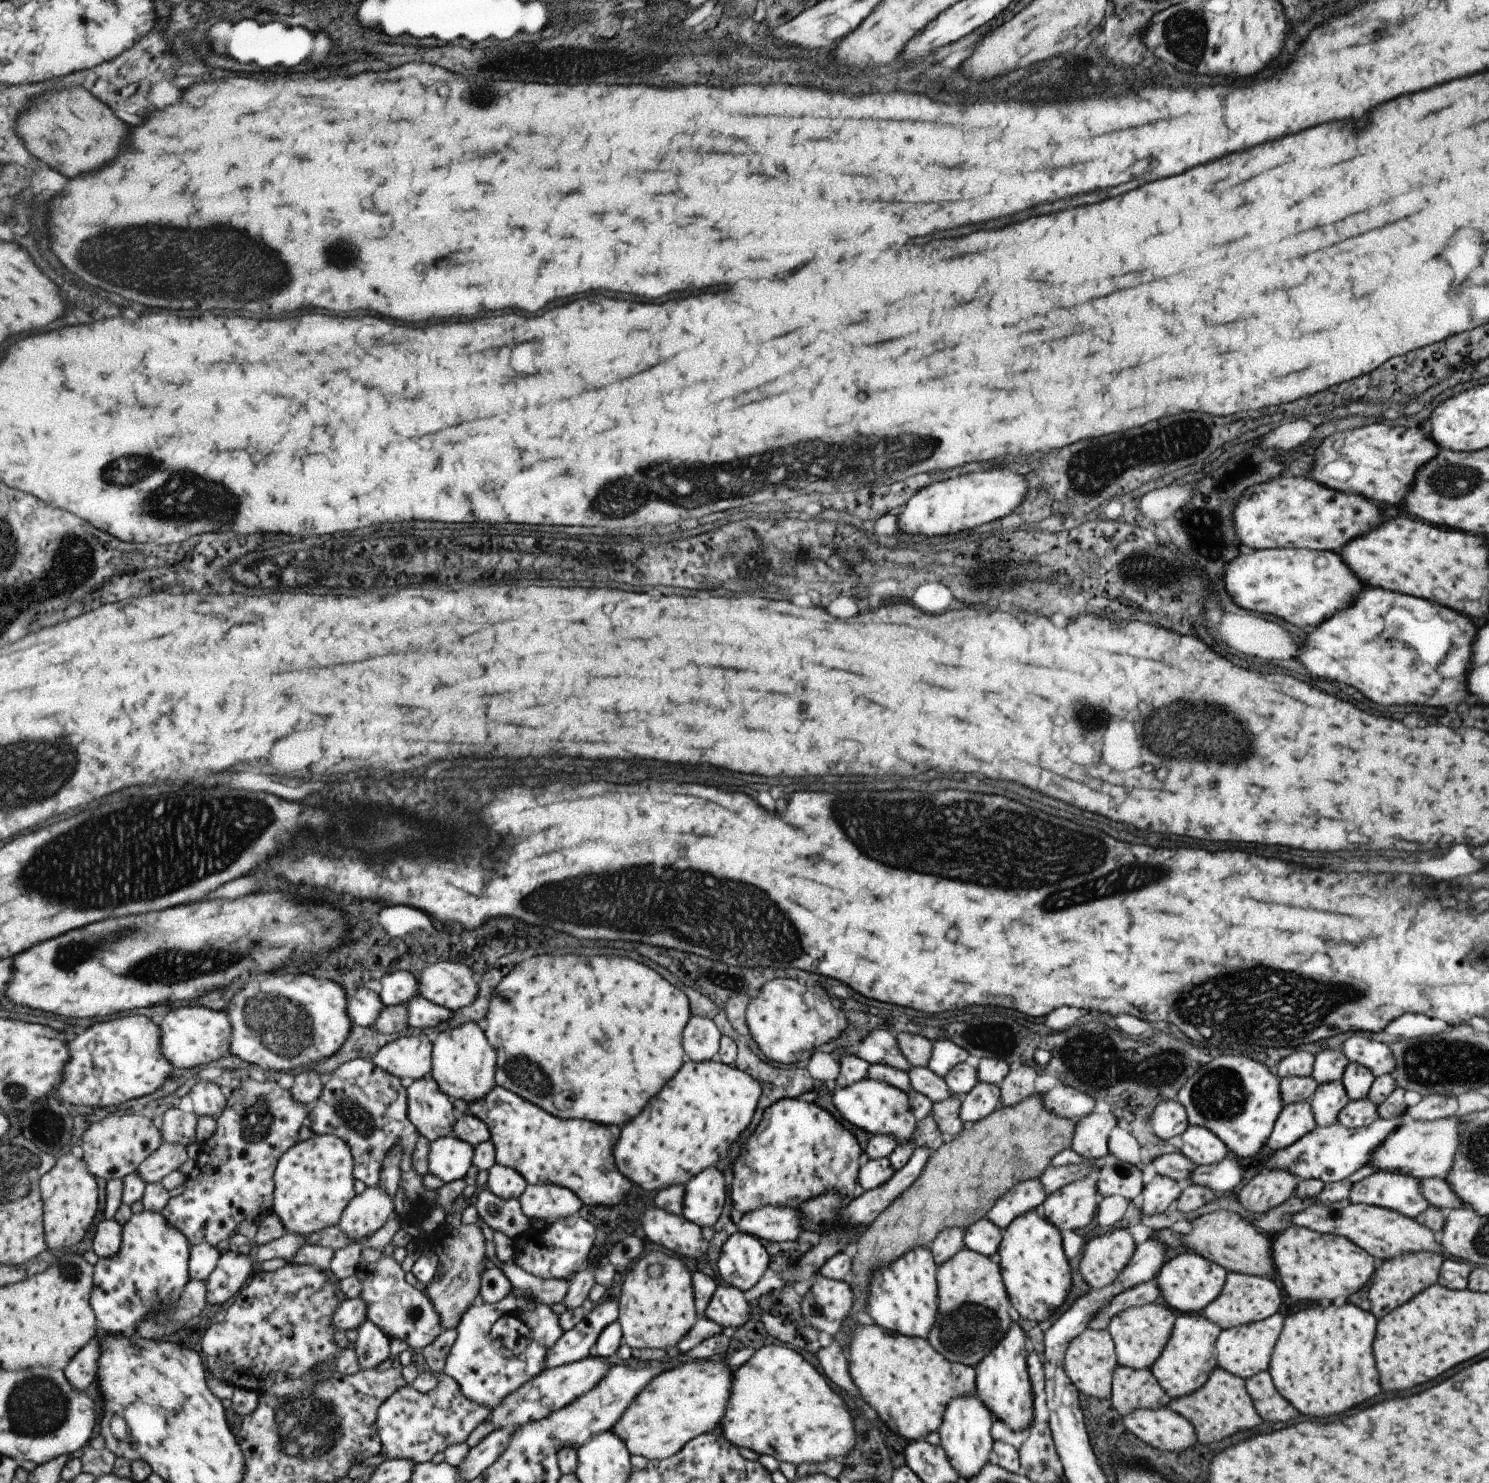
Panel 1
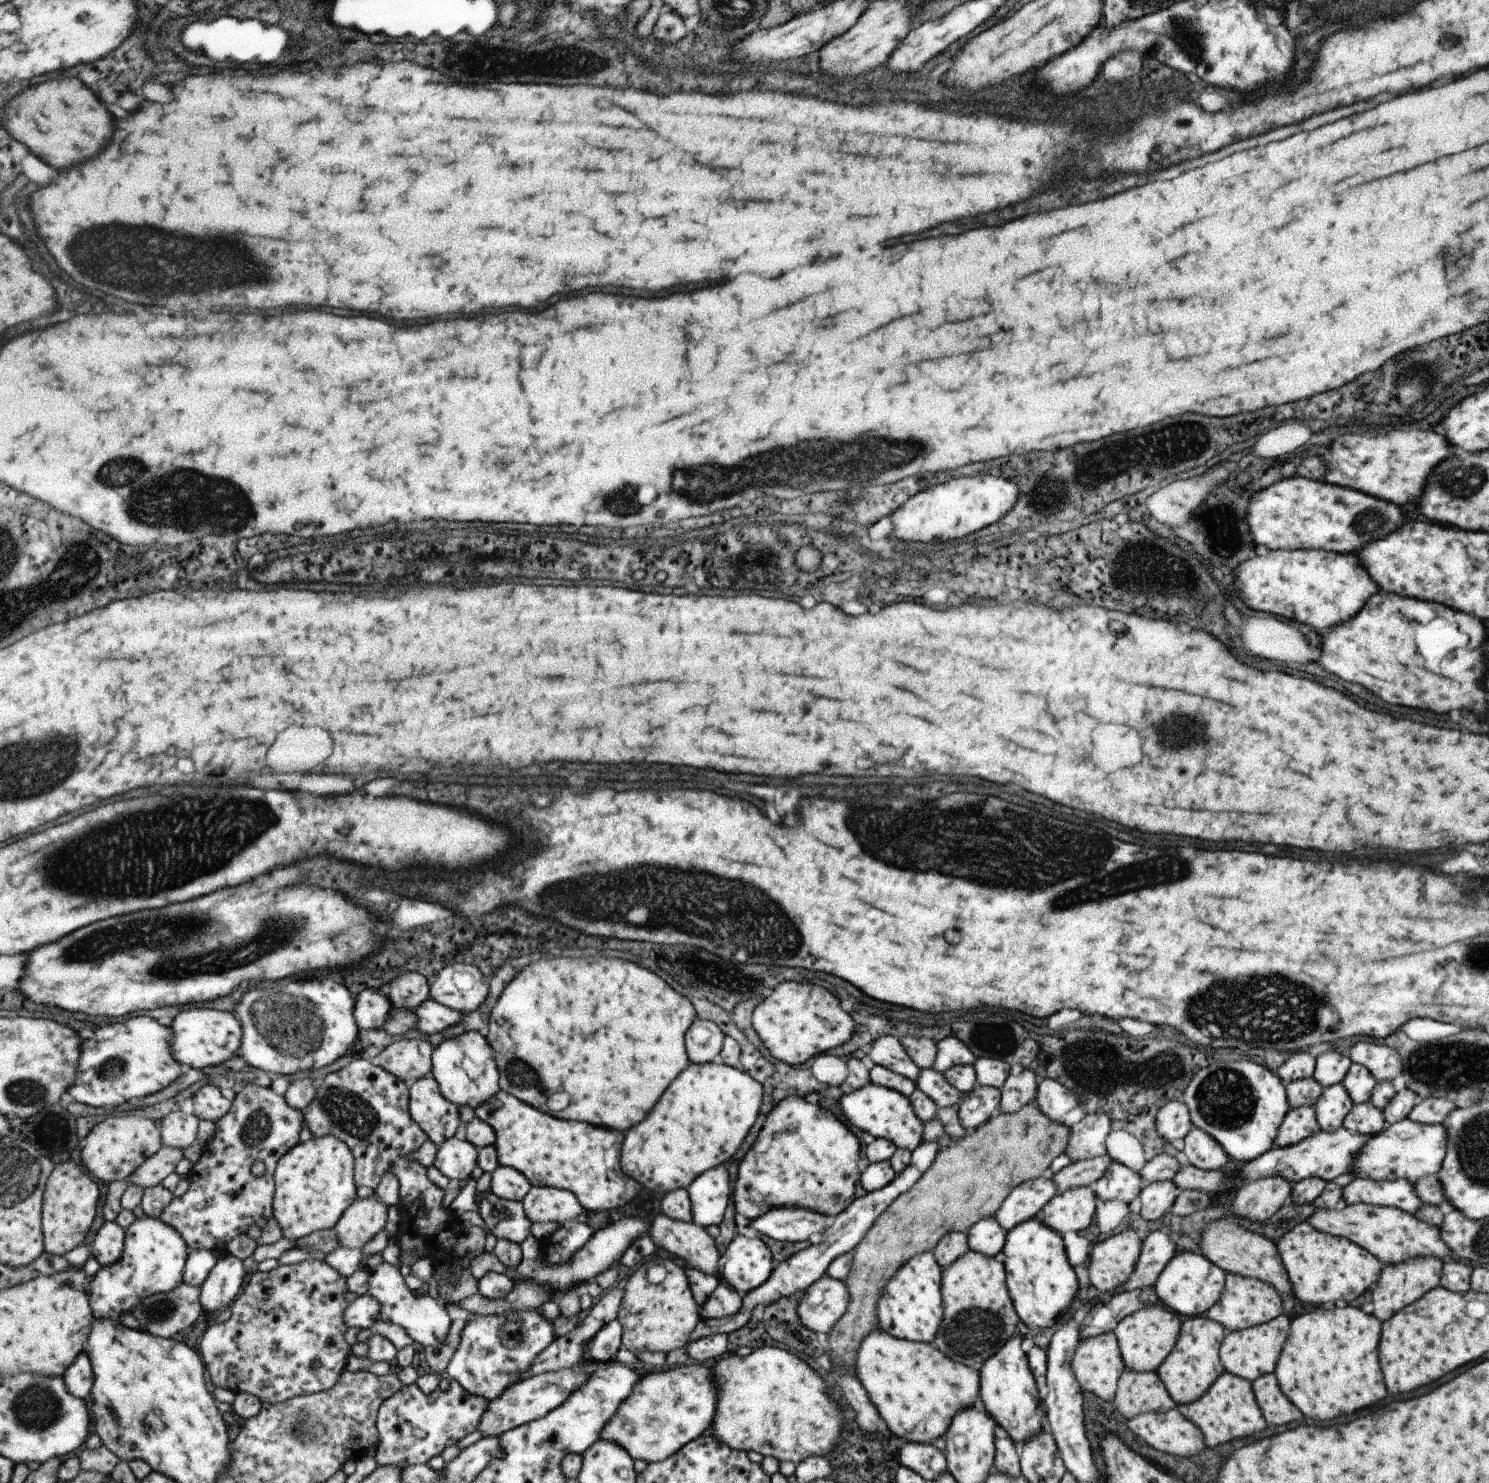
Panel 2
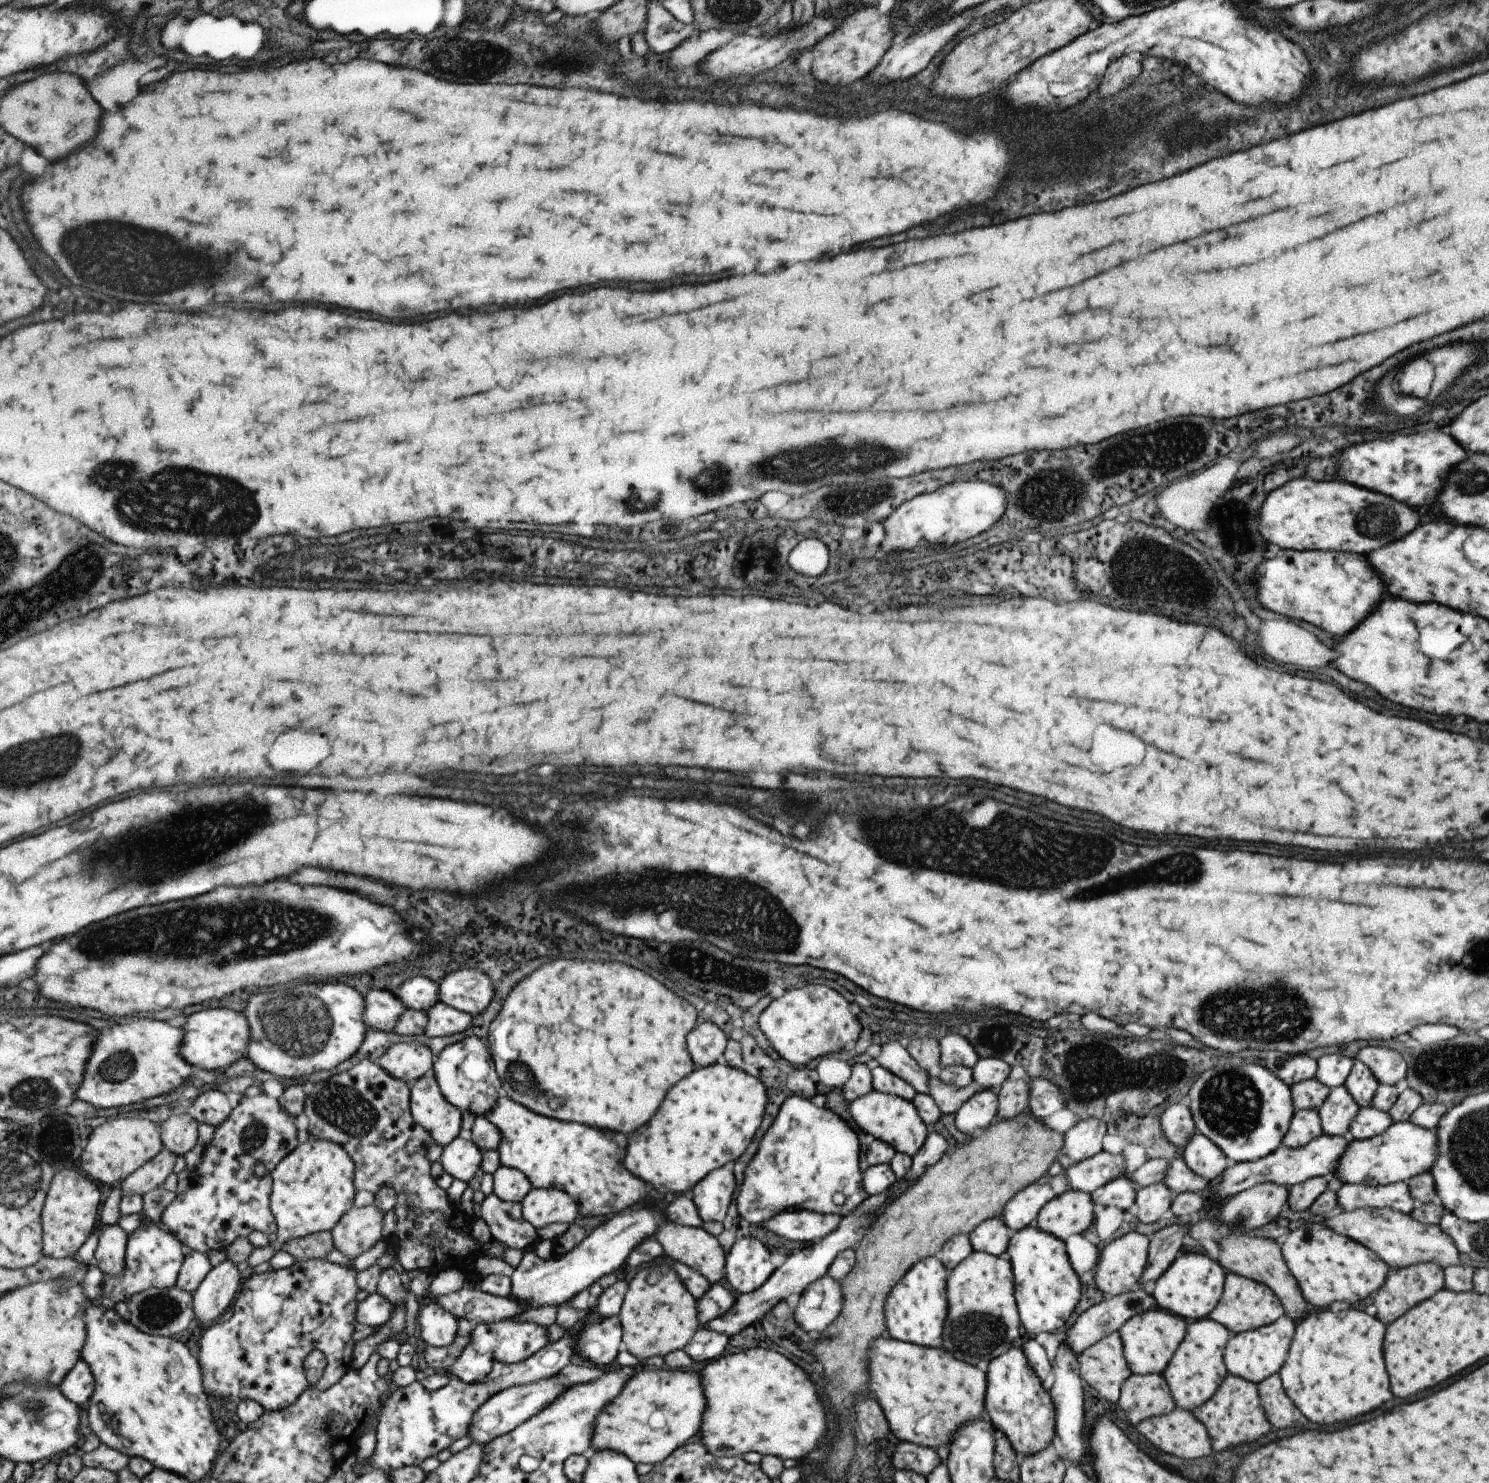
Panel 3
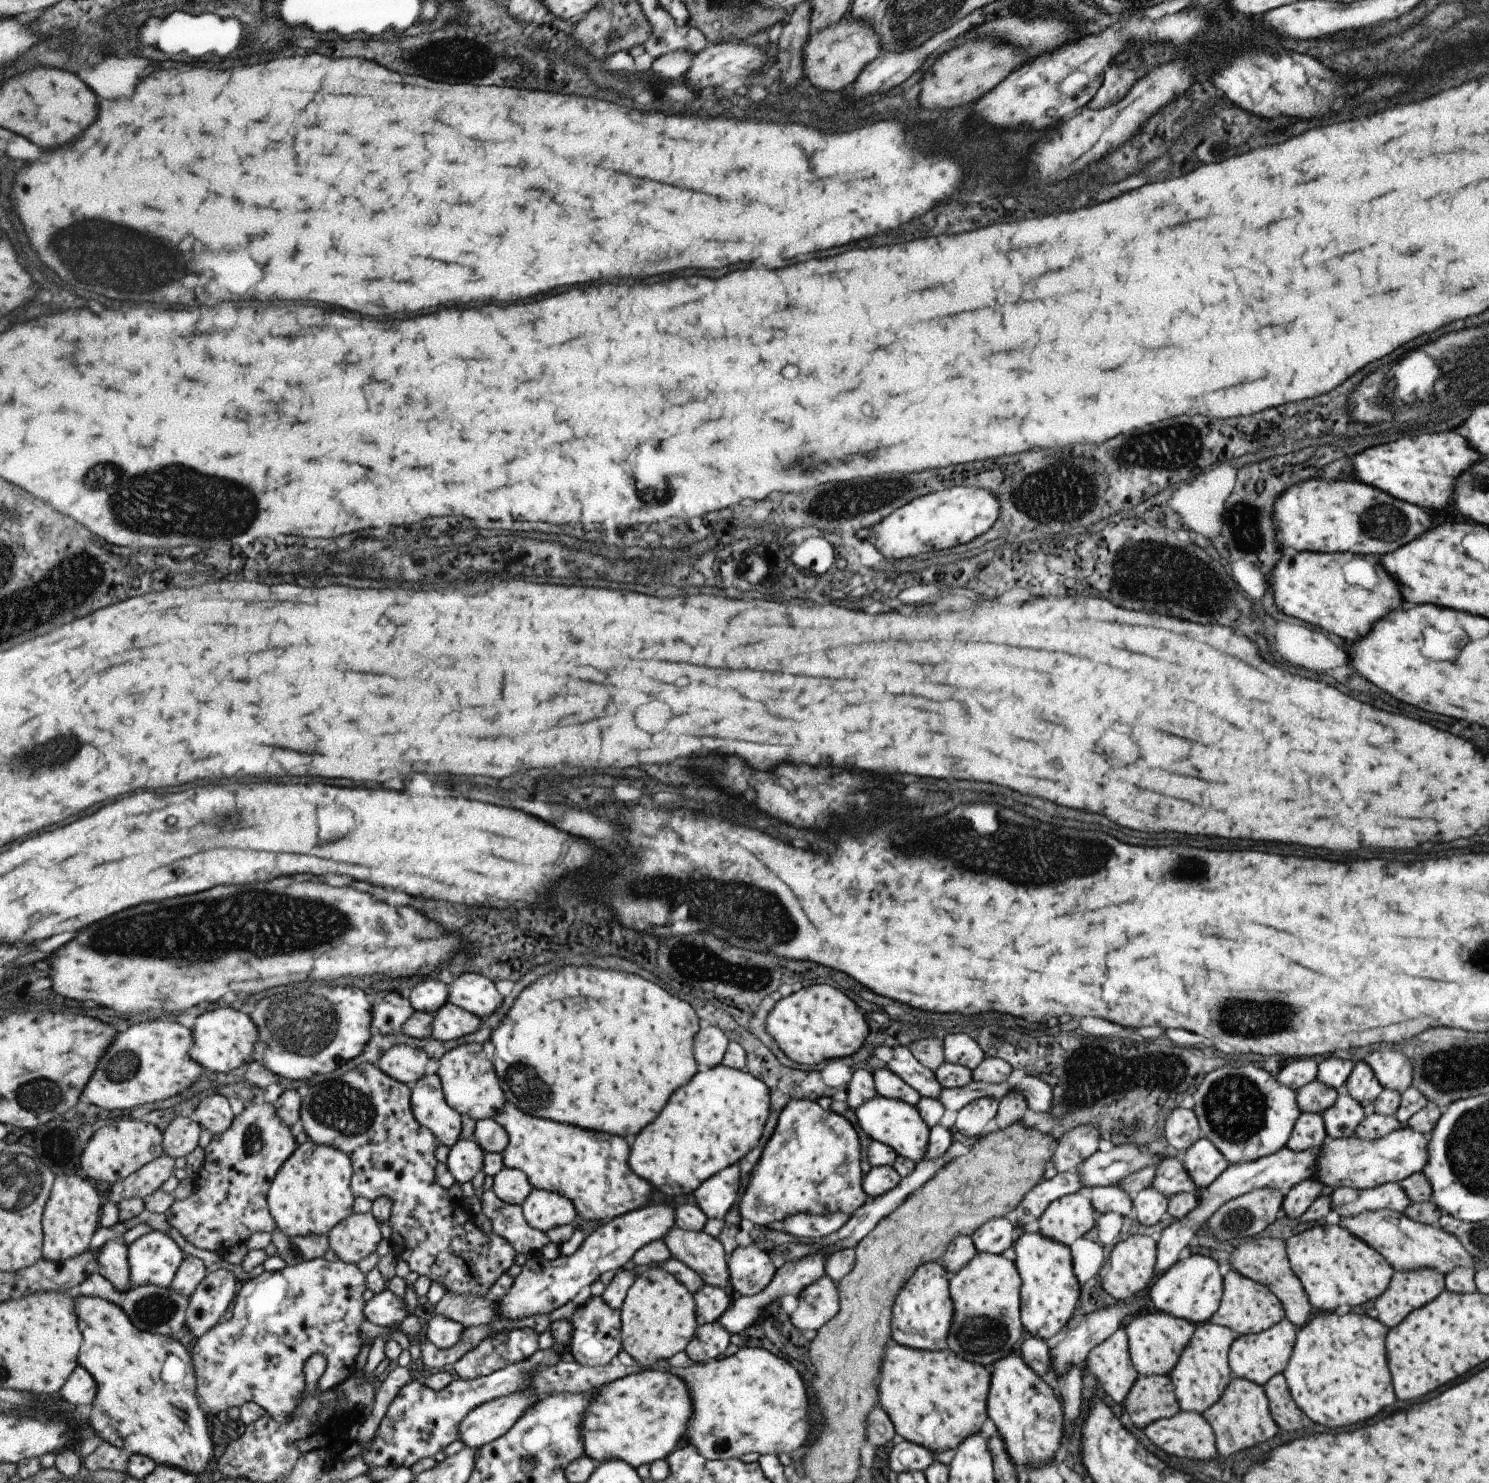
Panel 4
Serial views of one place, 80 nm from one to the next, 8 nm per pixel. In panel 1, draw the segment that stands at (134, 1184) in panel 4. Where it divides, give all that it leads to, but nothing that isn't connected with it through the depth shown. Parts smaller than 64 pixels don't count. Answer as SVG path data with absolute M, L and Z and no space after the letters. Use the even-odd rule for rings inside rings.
M165 1143L147 1159L137 1173L147 1184L158 1183L175 1172L189 1158L187 1148L175 1143Z

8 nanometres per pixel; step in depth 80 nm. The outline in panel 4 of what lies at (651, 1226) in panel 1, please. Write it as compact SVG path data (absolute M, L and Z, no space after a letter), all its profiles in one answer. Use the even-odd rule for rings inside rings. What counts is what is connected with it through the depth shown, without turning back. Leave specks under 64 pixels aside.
M671 1227L663 1238L671 1258L688 1266L703 1284L725 1288L729 1282L725 1251L717 1238L701 1231Z

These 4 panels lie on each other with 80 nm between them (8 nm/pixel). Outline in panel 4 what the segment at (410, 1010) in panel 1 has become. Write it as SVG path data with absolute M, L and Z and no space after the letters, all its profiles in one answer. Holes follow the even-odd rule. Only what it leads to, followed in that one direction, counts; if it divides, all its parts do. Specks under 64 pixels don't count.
M447 1002L433 1014L431 1037L440 1041L452 1041L475 1032L481 1021L478 1016Z

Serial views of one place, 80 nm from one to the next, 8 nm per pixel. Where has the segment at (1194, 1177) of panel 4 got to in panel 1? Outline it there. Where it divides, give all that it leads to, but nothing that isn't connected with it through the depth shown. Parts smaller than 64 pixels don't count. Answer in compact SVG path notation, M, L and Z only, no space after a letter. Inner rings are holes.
M1189 1125L1181 1134L1179 1152L1194 1165L1212 1165L1225 1158L1226 1146L1206 1128Z

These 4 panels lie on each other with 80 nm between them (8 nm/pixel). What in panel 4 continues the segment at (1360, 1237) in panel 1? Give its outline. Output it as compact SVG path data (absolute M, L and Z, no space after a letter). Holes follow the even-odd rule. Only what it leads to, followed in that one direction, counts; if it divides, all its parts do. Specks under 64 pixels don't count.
M1381 1209L1362 1212L1354 1217L1340 1217L1337 1225L1367 1243L1391 1265L1394 1271L1435 1269L1442 1275L1455 1267L1473 1268L1471 1255L1452 1234L1431 1225L1409 1220L1403 1213Z

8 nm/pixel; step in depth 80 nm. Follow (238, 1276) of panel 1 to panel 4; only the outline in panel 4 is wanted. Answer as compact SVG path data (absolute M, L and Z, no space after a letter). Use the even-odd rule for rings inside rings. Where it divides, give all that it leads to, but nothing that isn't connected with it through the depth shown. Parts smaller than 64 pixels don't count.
M218 1269L209 1273L189 1297L185 1324L188 1330L197 1339L207 1334L219 1324L237 1295L237 1280L231 1272Z

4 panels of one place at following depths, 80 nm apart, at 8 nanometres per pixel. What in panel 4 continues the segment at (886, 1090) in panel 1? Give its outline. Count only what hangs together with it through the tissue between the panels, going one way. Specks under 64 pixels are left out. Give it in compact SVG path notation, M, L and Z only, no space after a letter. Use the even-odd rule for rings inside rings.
M876 1096L854 1110L857 1122L863 1132L873 1141L879 1141L892 1148L899 1156L921 1161L926 1153L928 1143L928 1126L921 1120L917 1109L910 1104L895 1099Z

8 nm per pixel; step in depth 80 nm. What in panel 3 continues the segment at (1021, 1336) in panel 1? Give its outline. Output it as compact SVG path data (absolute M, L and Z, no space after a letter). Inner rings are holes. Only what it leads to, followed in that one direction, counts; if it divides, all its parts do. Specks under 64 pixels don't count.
M1015 1345L983 1367L986 1374L984 1408L994 1430L1001 1431L1019 1458L1034 1455L1054 1439L1055 1409L1048 1391Z

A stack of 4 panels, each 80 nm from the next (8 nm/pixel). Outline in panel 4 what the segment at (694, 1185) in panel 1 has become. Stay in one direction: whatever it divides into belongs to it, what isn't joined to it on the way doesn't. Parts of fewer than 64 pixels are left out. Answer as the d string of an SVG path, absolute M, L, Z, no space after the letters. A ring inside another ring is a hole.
M732 1164L704 1180L693 1192L695 1204L707 1218L723 1218L740 1194L738 1164Z

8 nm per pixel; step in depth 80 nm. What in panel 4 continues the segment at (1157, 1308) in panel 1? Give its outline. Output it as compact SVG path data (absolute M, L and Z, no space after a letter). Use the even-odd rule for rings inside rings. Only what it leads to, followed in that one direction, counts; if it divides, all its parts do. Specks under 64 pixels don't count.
M1167 1313L1135 1314L1122 1323L1128 1338L1128 1351L1132 1366L1139 1376L1168 1375L1177 1364L1184 1346L1193 1336L1195 1325Z

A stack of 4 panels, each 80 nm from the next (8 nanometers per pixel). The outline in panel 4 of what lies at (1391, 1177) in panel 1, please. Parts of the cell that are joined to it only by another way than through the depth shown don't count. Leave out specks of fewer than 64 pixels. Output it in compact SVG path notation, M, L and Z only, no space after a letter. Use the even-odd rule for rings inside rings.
M1385 1183L1368 1189L1352 1189L1349 1187L1339 1187L1332 1190L1328 1196L1330 1200L1330 1209L1335 1211L1339 1217L1354 1217L1362 1212L1388 1211L1401 1213L1402 1210L1410 1203L1407 1195L1399 1186L1399 1183Z

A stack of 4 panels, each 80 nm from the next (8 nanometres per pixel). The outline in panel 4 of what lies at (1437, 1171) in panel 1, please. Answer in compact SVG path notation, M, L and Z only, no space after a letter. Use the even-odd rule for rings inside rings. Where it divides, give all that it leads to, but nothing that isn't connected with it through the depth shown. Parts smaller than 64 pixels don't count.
M1407 1126L1387 1133L1377 1140L1366 1141L1353 1134L1350 1137L1332 1139L1326 1137L1318 1152L1312 1178L1327 1188L1349 1187L1368 1189L1385 1183L1398 1183L1410 1174L1422 1170L1426 1163L1428 1136L1412 1131Z

